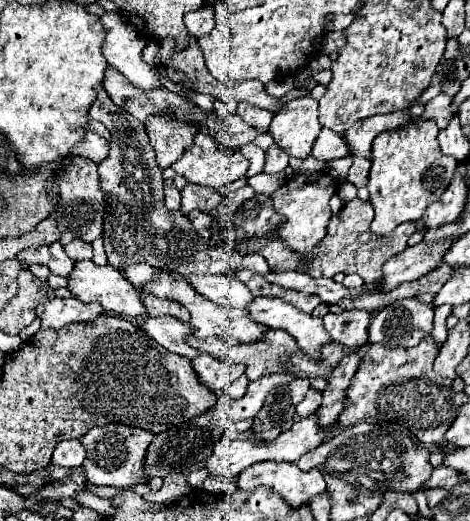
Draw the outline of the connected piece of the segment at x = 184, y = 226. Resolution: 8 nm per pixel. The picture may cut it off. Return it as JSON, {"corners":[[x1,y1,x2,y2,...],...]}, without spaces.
{"corners":[[102,85,96,87,98,97,94,105,90,107,90,117,98,119,106,125,110,131,110,155,106,161,98,165,100,173,100,187,106,193,106,215,104,215,104,247,108,255,108,263,116,269,122,269,124,265,130,263,150,263,152,267,158,267,162,271,172,271,172,273,194,273,194,275,210,275,210,273,226,273,230,267,238,267,238,261,232,263,230,253,218,251,218,249,208,249,204,241,194,233,190,221,186,215,178,211,168,211,164,207,164,179,162,179,162,169,158,167,154,159,154,149,150,145,150,139,146,135,146,129,142,121,134,119,128,111,122,111,122,107,114,105,114,101,108,97,106,89]]}

